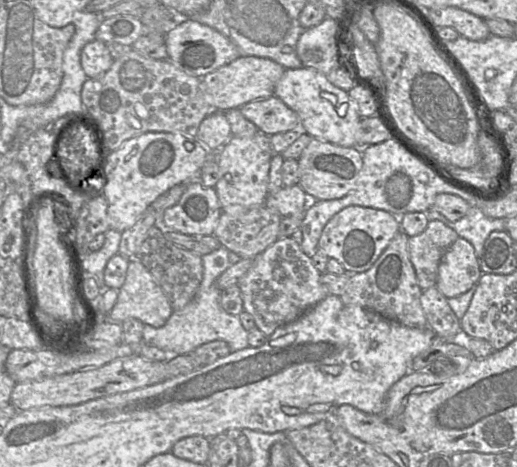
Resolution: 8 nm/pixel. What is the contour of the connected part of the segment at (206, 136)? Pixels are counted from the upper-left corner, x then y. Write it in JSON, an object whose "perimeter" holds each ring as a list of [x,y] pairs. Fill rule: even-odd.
{"perimeter":[[[216,110],[207,115],[197,130],[197,140],[211,152],[219,151],[232,136],[231,127],[224,112]]]}

